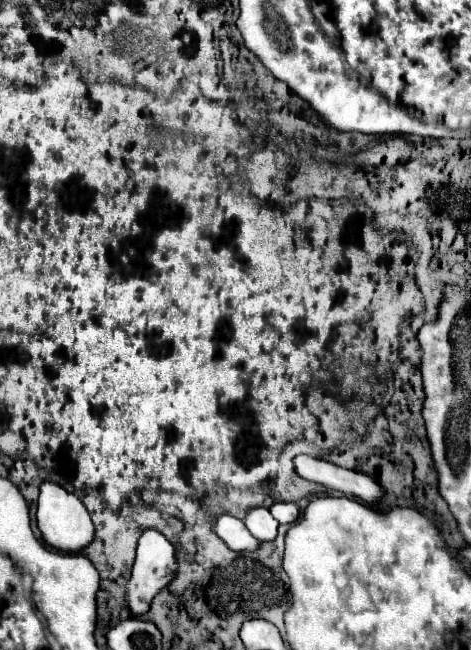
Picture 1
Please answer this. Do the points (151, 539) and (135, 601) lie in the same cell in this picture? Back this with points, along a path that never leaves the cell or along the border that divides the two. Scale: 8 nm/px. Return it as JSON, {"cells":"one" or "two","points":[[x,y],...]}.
{"cells":"one","points":[[138,592],[133,599]]}

